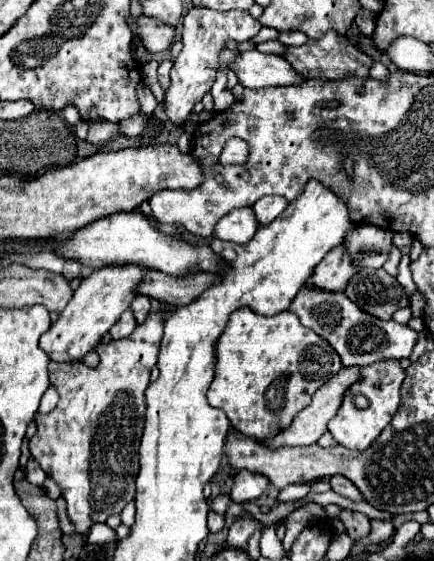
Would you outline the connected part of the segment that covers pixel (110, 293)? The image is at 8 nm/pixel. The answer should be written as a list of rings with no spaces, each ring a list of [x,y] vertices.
[[[106,265],[104,269],[92,271],[82,279],[58,321],[52,323],[52,327],[40,337],[40,347],[50,355],[52,361],[82,361],[82,357],[98,345],[100,337],[108,333],[108,329],[130,307],[136,297],[136,285],[144,273],[150,273],[150,269],[144,269],[142,265]]]

